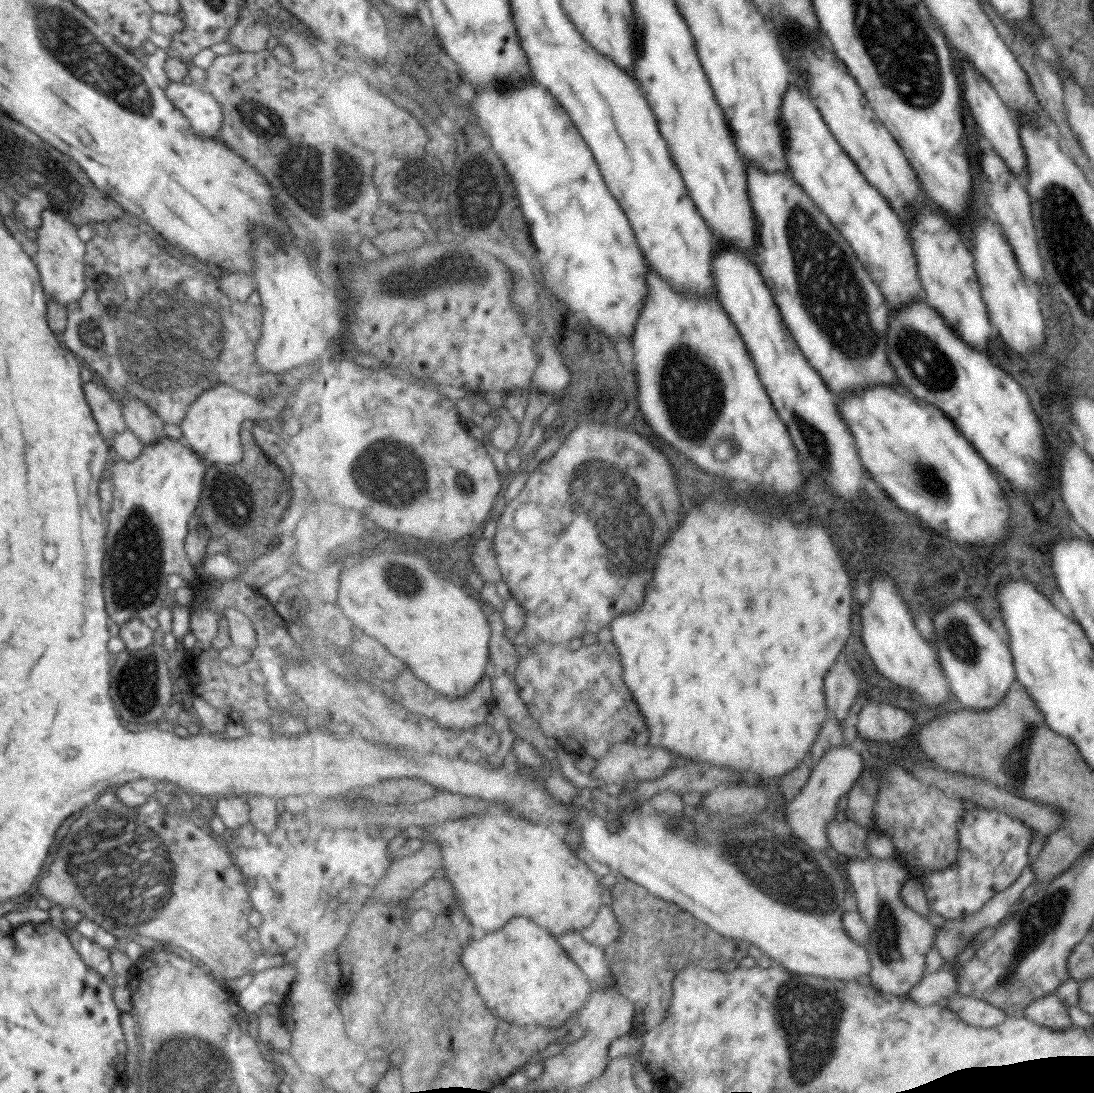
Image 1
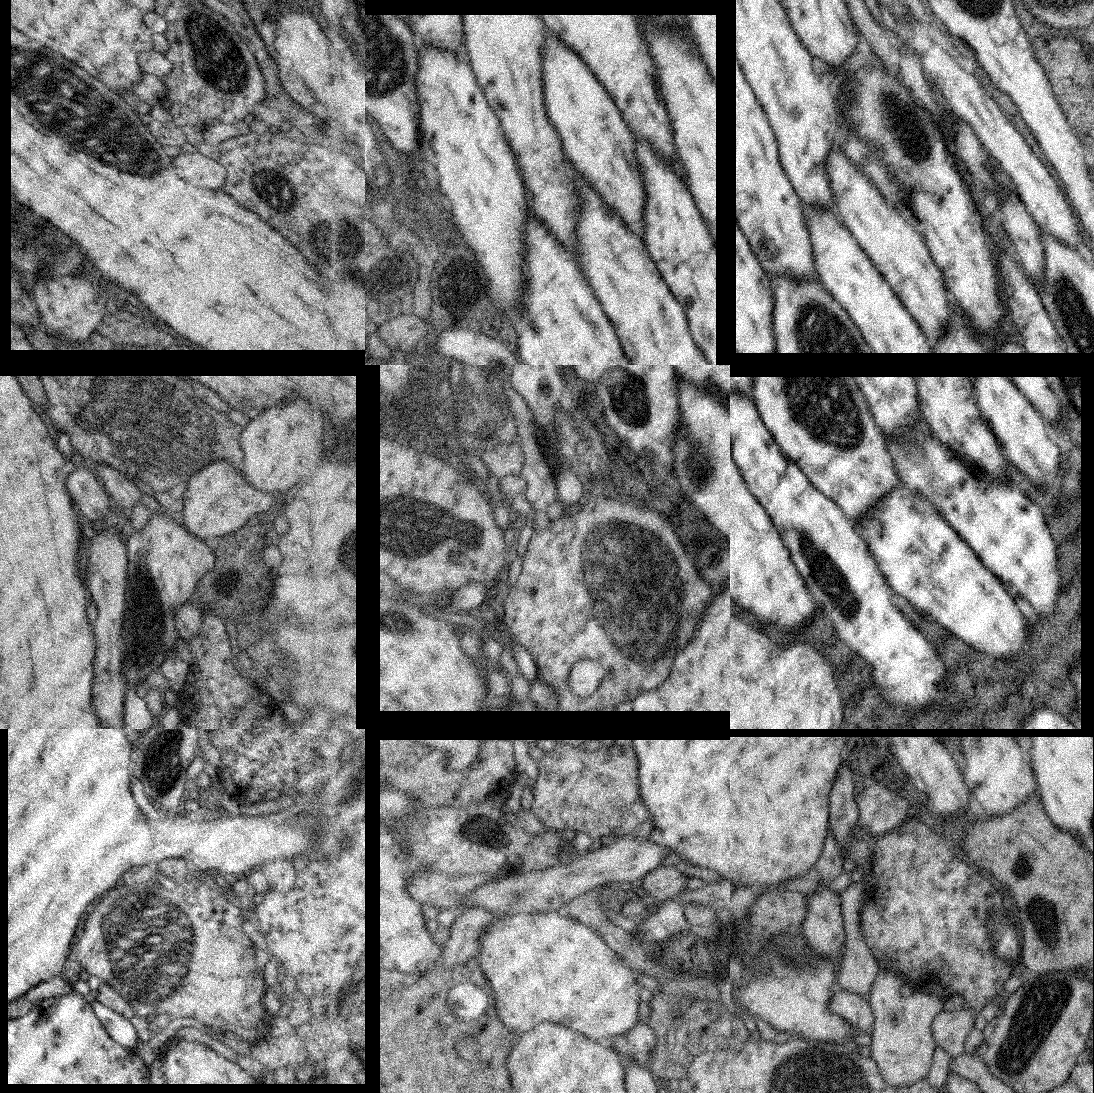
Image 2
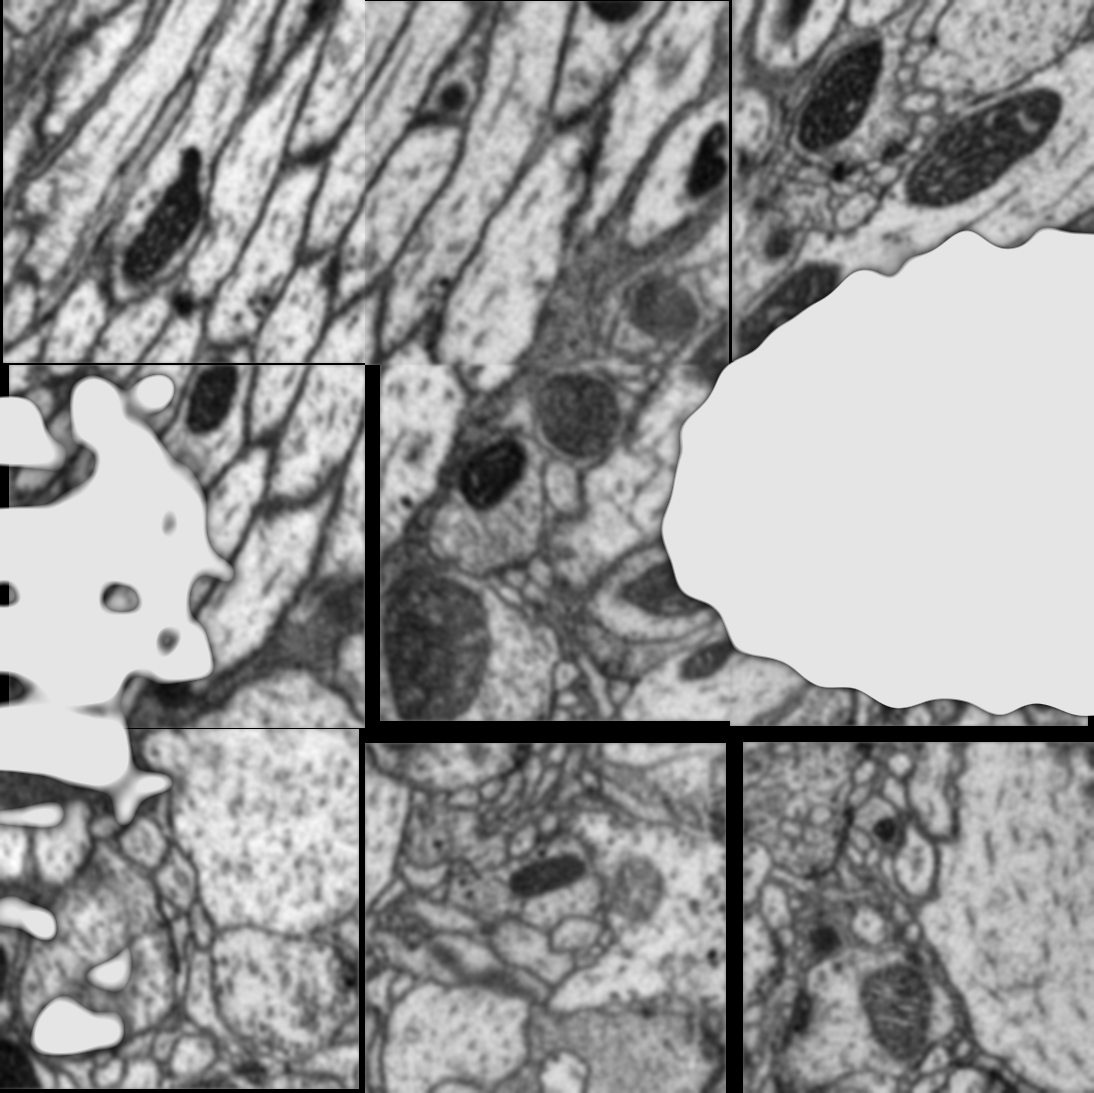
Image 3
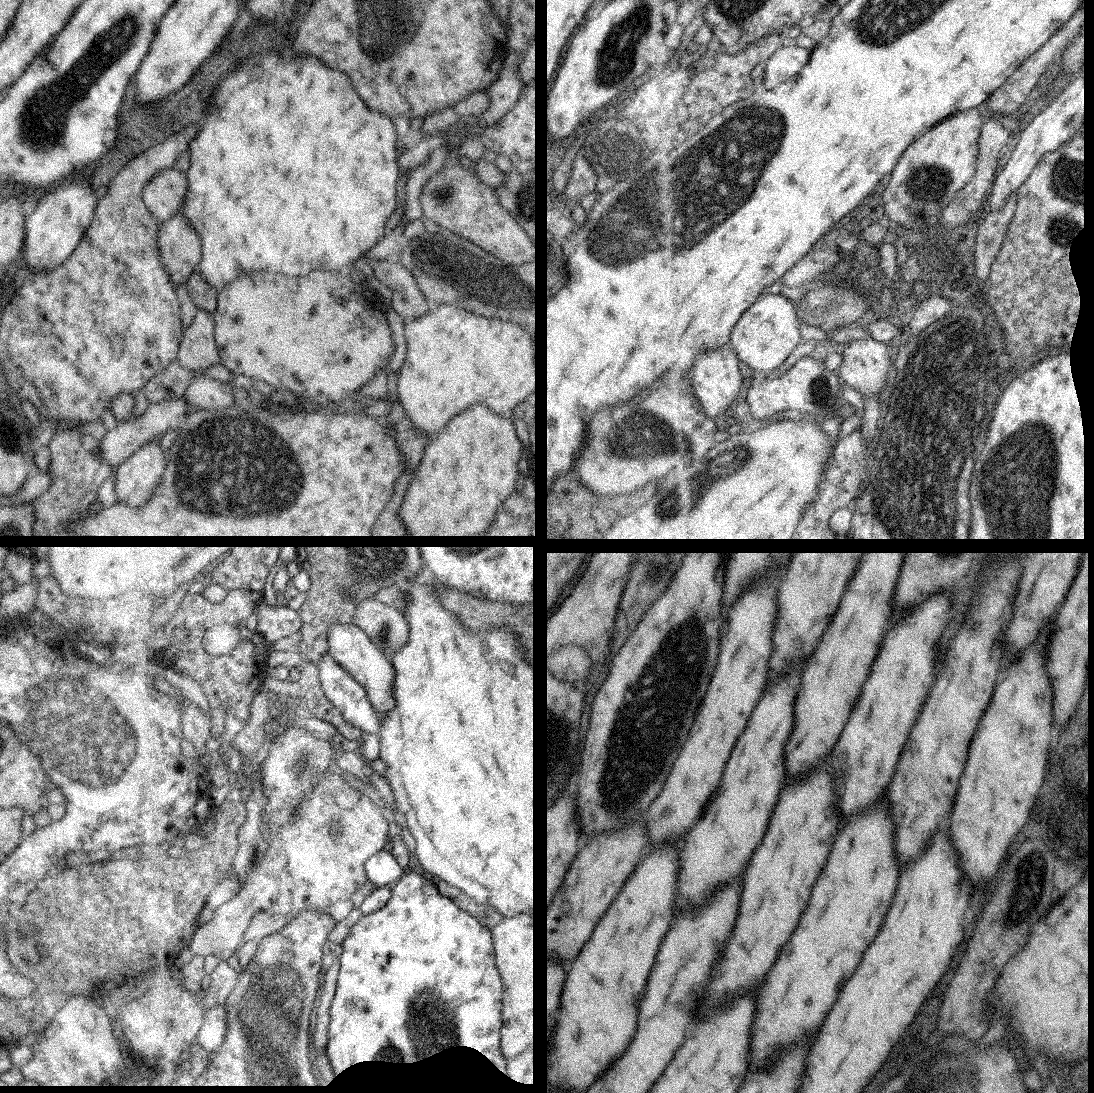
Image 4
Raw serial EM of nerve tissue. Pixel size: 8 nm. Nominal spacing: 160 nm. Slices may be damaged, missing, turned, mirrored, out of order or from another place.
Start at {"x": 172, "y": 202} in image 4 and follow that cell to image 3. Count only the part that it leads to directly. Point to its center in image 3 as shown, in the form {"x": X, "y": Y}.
{"x": 142, "y": 844}

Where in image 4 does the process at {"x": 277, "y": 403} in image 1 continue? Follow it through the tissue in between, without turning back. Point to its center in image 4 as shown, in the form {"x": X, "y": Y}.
{"x": 765, "y": 335}

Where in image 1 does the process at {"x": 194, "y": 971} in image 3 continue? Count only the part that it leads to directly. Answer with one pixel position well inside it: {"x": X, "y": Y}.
{"x": 809, "y": 815}

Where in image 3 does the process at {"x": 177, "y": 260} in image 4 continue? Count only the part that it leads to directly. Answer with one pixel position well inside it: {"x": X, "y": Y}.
{"x": 176, "y": 883}

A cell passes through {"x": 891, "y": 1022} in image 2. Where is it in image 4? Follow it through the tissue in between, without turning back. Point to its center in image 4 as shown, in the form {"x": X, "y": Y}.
{"x": 134, "y": 480}

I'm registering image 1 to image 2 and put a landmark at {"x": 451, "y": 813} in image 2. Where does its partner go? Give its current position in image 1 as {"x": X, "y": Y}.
{"x": 428, "y": 721}

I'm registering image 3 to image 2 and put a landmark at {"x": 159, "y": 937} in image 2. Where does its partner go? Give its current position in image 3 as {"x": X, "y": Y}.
{"x": 886, "y": 1004}

